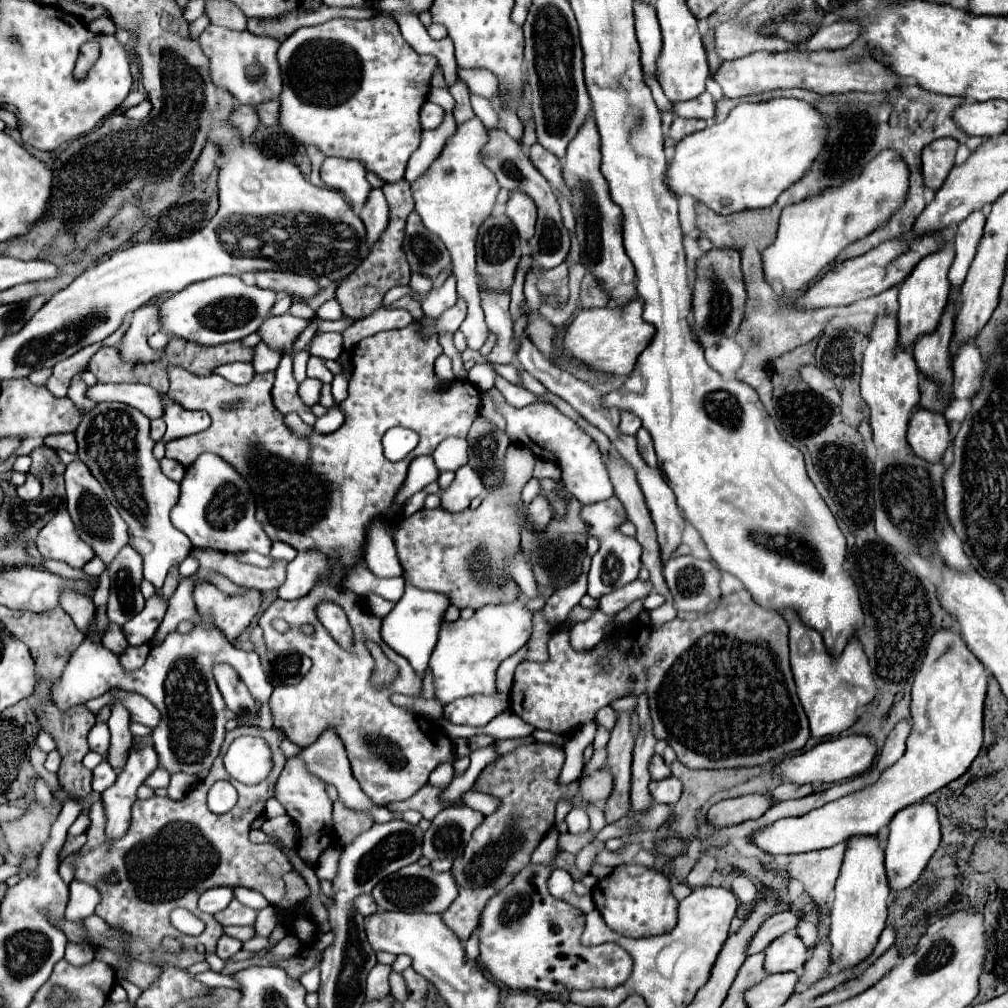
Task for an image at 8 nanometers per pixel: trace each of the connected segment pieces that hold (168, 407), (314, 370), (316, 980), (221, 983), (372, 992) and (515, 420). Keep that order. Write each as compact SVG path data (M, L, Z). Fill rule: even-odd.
M162 395L164 401L164 423L168 425L166 435L162 441L170 441L182 435L190 435L190 433L200 433L210 425L210 417L202 411L186 411L182 409L182 405L176 405L174 401L170 401L168 395Z
M310 357L310 359L308 359L308 377L316 377L316 379L320 379L322 383L330 383L334 375L332 375L332 373L328 371L328 367L324 365L324 359Z
M314 967L314 969L310 969L308 973L304 973L304 975L300 977L300 983L306 987L306 991L308 991L308 993L316 991L316 989L318 989L318 985L320 985L320 969L318 969L318 967Z
M206 971L206 973L200 973L200 975L194 975L194 979L204 983L206 987L232 987L232 989L238 989L238 983L236 983L234 977L222 975L222 973L214 973L214 971Z
M376 965L370 973L368 973L368 985L366 985L366 997L368 999L378 999L390 993L388 989L388 975L392 973L390 965Z
M495 387L488 391L494 401L494 405L498 407L498 411L502 413L502 417L506 419L506 433L530 447L538 457L556 463L562 469L562 481L566 485L566 489L580 501L580 503L598 503L604 499L610 499L614 495L614 489L610 485L610 477L606 473L606 465L602 459L602 453L596 445L596 441L570 417L566 417L556 405L552 403L534 403L522 409L516 409L512 405L506 403L504 395Z

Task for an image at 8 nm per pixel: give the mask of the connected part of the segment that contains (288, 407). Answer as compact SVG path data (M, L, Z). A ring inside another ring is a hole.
M284 353L280 359L280 365L276 369L276 383L272 389L272 397L274 397L276 409L282 415L296 411L304 423L312 425L316 421L316 415L298 397L298 383L292 377L292 355L290 353Z

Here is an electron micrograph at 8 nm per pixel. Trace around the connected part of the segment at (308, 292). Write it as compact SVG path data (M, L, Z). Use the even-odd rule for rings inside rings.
M258 271L256 283L262 289L272 289L276 293L288 293L300 299L312 299L322 291L318 281L304 277L304 275L288 273L288 271Z

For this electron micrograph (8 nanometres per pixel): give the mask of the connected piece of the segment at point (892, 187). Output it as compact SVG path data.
M888 149L878 153L858 177L844 181L844 185L830 187L816 197L786 207L780 217L776 241L762 253L766 279L780 279L786 293L806 287L846 245L870 235L890 219L894 209L906 199L908 177L902 157Z

